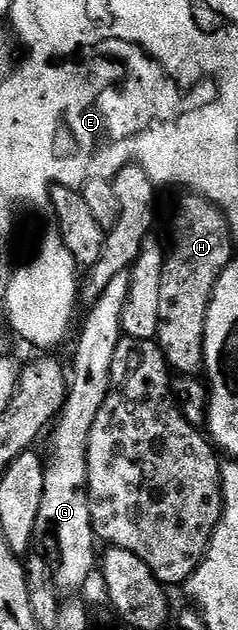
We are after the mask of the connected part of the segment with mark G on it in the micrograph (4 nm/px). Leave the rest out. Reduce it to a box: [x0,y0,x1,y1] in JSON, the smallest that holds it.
[39,272,132,594]

